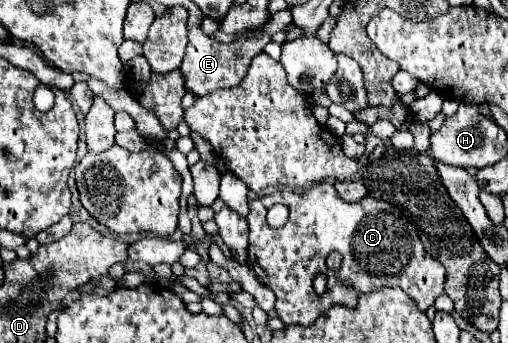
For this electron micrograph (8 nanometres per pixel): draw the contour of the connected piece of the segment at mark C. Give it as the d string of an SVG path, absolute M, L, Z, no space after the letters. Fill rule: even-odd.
M330 182L318 184L304 194L296 192L276 192L272 196L264 196L258 200L250 200L250 214L246 216L250 224L250 240L248 240L248 266L256 274L256 278L268 286L276 294L276 312L284 324L312 324L320 314L324 314L332 304L356 306L356 300L362 292L372 292L382 286L400 286L408 296L416 300L416 304L426 310L434 304L434 300L444 292L444 266L428 256L424 250L416 228L388 202L366 196L360 202L344 202L340 200L336 188ZM272 204L286 204L290 208L290 218L282 228L270 228L266 224L266 212ZM336 250L342 254L340 270L334 272L326 268L326 256ZM314 274L328 274L328 284L324 294L316 294L312 288Z

